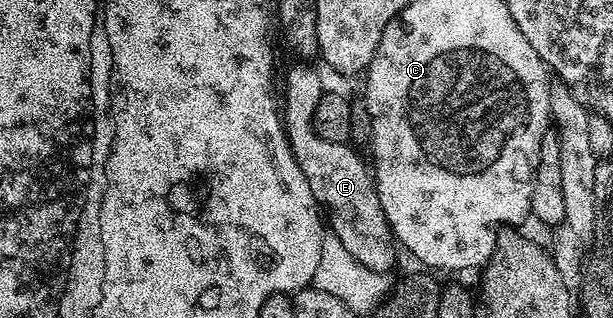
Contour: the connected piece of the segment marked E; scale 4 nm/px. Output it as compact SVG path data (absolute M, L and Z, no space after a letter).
M301 62L285 78L283 96L283 127L289 137L289 149L299 162L318 205L327 213L327 224L335 235L336 243L343 246L367 270L389 274L397 264L399 245L393 227L387 222L381 199L377 193L374 173L361 161L356 147L323 138L313 128L315 106L323 94L321 76L309 65Z

